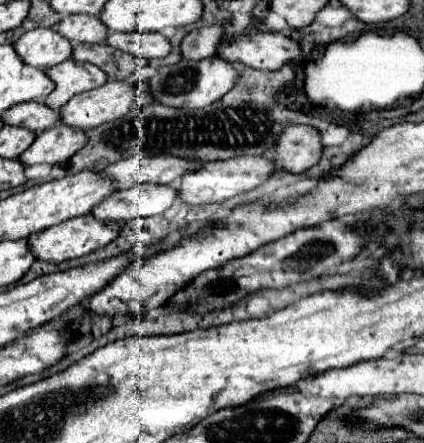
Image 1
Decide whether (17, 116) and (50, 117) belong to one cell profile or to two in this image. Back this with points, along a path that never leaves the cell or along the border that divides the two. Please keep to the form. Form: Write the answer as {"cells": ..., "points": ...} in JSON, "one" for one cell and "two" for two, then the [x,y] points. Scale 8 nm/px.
{"cells":"one","points":[[33,109]]}

